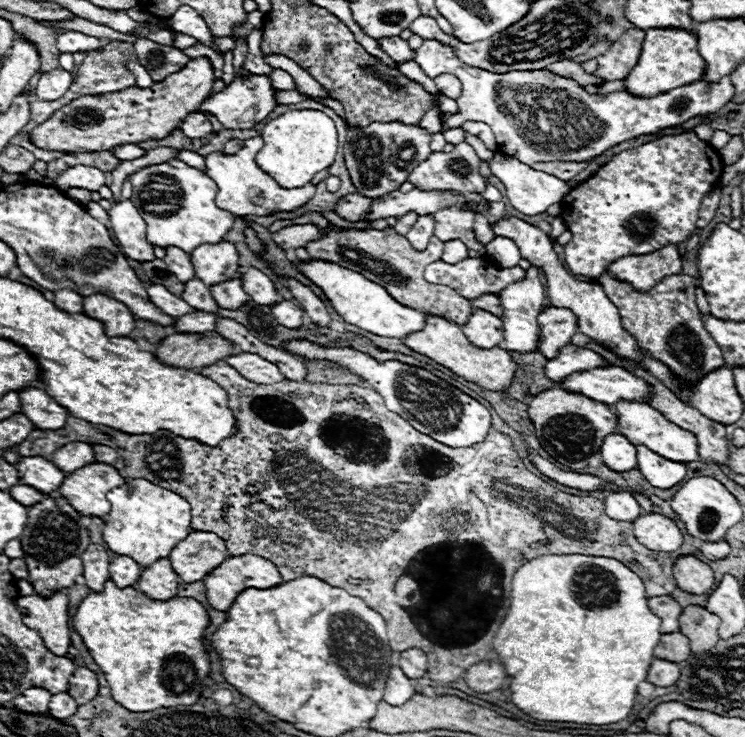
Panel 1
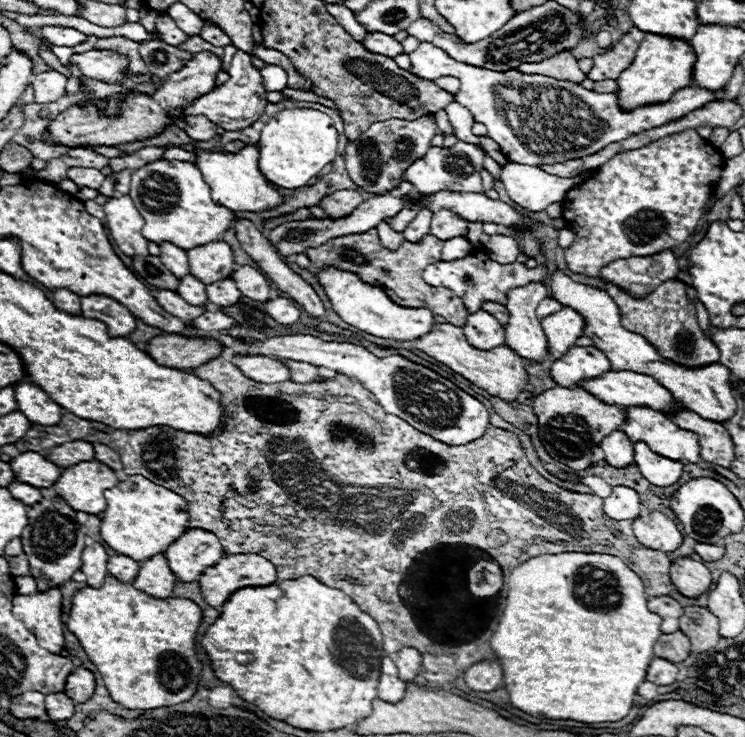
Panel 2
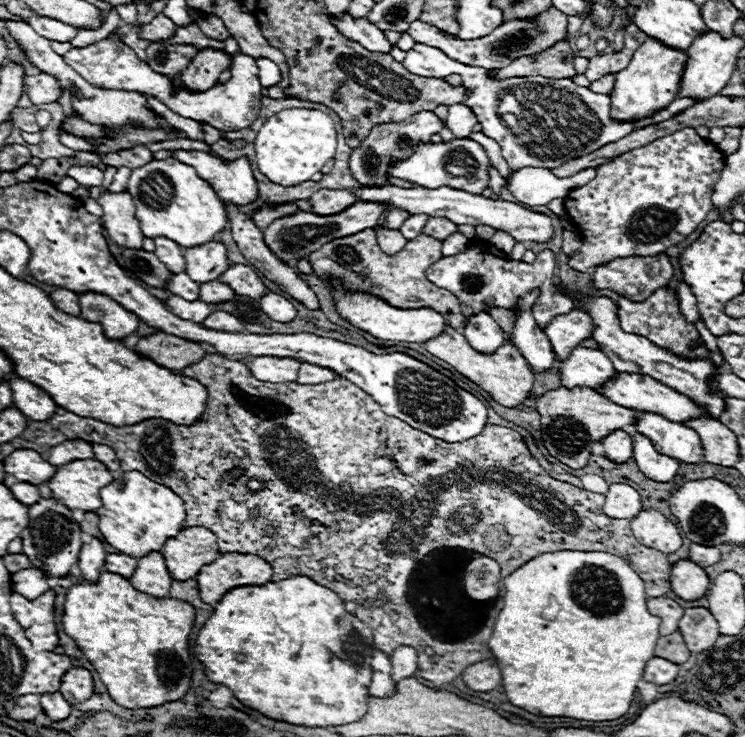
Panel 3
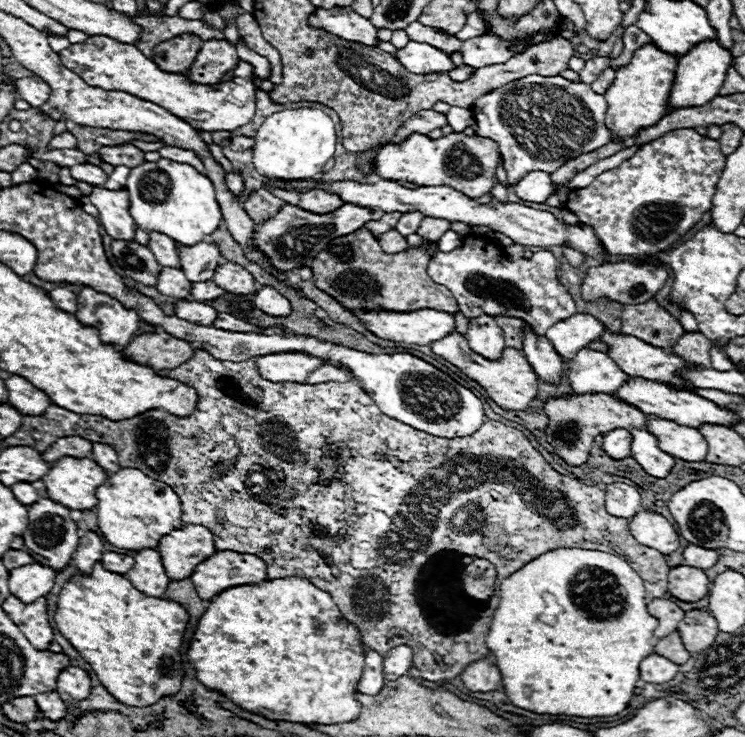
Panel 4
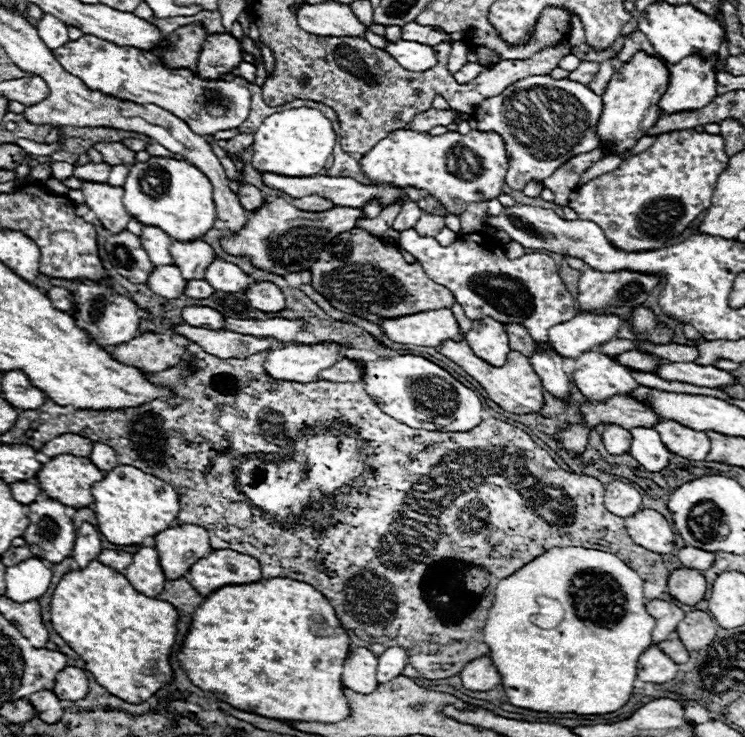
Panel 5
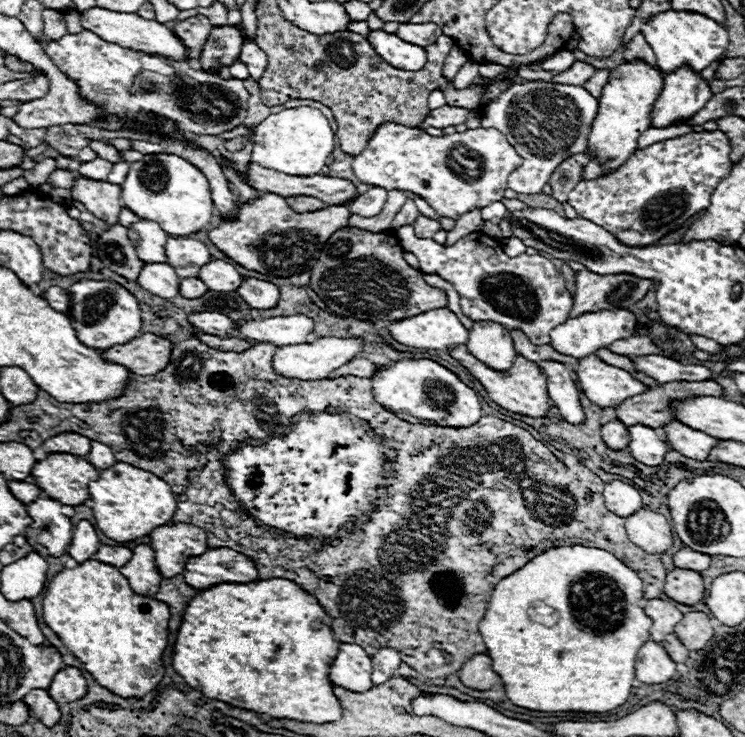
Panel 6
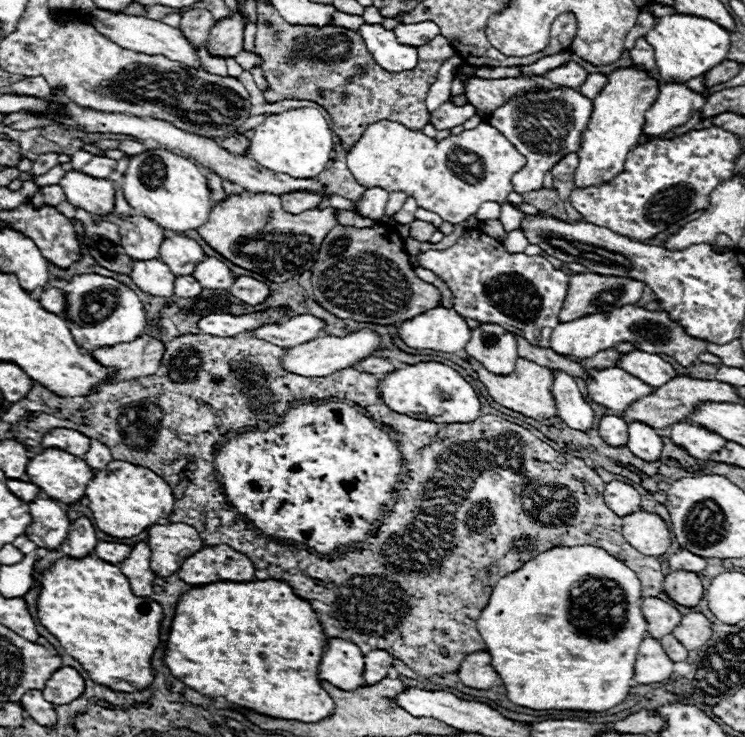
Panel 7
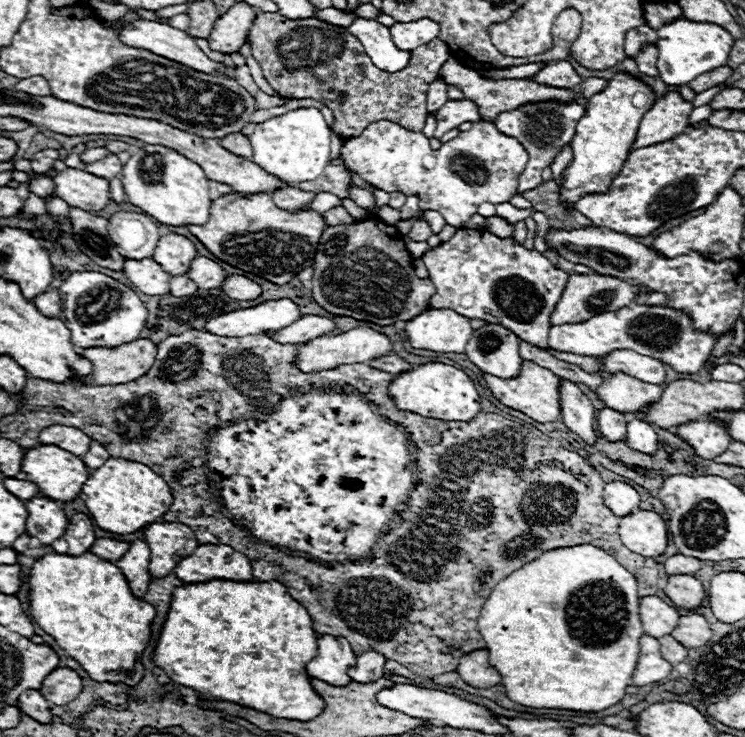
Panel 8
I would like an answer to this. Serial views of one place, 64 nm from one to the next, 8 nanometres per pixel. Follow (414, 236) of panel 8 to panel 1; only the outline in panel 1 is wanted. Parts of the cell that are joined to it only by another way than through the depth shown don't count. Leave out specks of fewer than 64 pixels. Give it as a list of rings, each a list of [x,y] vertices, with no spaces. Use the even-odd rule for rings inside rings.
[[[438,210],[434,214],[434,236],[442,242],[448,240],[462,240],[466,242],[470,256],[486,256],[486,250],[482,244],[474,240],[474,230],[472,230],[474,214],[464,212],[464,210]]]

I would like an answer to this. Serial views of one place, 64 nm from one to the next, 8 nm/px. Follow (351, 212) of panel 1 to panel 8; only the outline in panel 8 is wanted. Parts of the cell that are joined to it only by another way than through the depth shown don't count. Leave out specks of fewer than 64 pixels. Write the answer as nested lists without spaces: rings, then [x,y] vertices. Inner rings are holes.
[[[284,184],[282,188],[278,188],[278,190],[272,192],[272,198],[274,198],[276,206],[280,206],[282,210],[296,212],[296,210],[300,210],[304,204],[312,202],[314,194],[312,194],[312,192],[302,192],[302,190],[298,190],[298,188],[294,188],[294,186]]]

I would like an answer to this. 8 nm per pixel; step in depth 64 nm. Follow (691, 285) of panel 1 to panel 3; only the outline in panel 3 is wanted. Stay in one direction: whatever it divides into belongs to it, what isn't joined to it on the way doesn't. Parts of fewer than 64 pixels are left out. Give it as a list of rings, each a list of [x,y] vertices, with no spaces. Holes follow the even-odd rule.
[[[660,288],[656,290],[646,302],[630,302],[626,298],[618,298],[618,320],[620,320],[620,326],[624,332],[630,332],[630,334],[640,334],[644,338],[648,338],[650,342],[654,342],[656,346],[660,348],[668,348],[672,350],[674,354],[682,356],[682,358],[710,358],[710,352],[702,346],[694,352],[688,350],[690,342],[698,338],[698,330],[694,326],[690,326],[682,314],[680,314],[680,308],[678,308],[678,300],[674,294],[668,292],[668,288]]]

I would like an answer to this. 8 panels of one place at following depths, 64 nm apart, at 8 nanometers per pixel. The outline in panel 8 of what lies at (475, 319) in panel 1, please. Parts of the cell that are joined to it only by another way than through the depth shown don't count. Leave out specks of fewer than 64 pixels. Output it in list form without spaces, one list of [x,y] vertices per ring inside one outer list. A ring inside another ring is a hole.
[[[486,324],[474,330],[466,346],[466,356],[486,374],[498,378],[516,378],[522,364],[518,340],[520,338],[504,326]]]

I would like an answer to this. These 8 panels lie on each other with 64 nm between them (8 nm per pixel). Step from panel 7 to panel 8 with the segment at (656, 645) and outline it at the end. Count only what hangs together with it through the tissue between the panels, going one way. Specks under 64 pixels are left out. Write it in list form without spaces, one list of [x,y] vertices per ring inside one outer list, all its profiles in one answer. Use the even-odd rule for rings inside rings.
[[[592,544],[548,550],[504,578],[482,606],[478,630],[486,640],[492,666],[502,674],[508,698],[530,708],[600,712],[622,700],[630,678],[634,686],[648,686],[664,680],[672,670],[660,652],[660,642],[644,634],[638,614],[636,578],[610,554]]]

